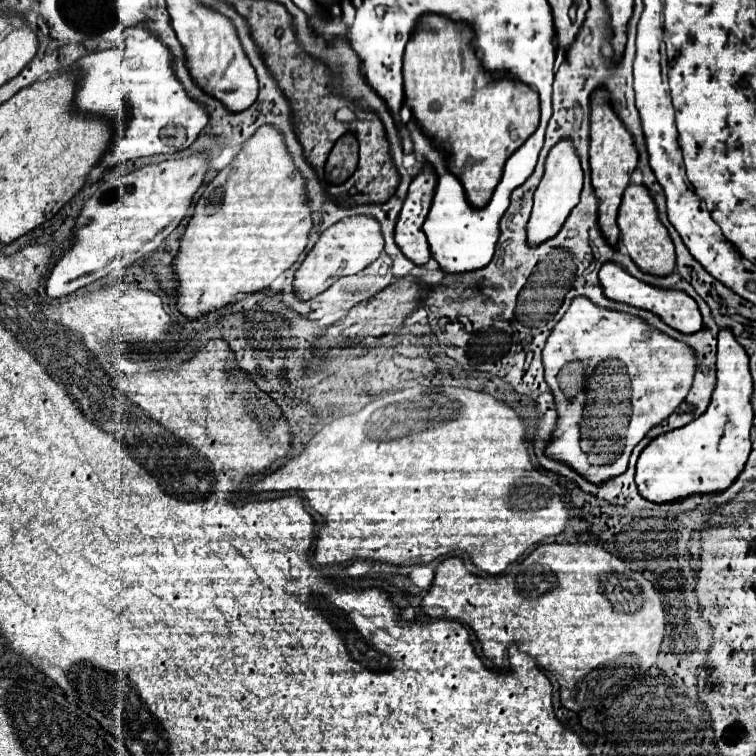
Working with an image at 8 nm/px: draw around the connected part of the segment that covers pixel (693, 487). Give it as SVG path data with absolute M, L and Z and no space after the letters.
M720 330L718 334L716 372L718 380L708 410L688 426L654 438L642 450L636 464L636 484L642 498L654 504L664 504L678 502L694 494L724 492L744 470L752 450L752 376L748 368L748 356L730 330Z

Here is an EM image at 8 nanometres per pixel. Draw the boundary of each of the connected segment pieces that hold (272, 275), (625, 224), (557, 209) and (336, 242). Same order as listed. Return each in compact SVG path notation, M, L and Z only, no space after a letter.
M262 126L246 140L236 158L216 174L196 200L196 208L180 238L180 250L172 262L176 274L176 306L188 320L238 302L238 294L256 294L266 290L284 270L288 270L308 244L312 230L310 206L304 192L304 178L296 170L282 134L274 126Z
M630 184L626 188L622 204L620 204L620 212L618 212L618 228L620 228L622 244L628 252L628 256L640 270L644 270L646 274L652 274L652 276L668 276L674 272L676 260L672 260L674 248L672 248L670 234L664 228L664 224L658 220L654 200L644 186Z
M570 140L558 142L546 158L544 178L542 178L542 182L540 182L536 194L534 194L534 208L532 208L528 226L526 226L528 246L540 246L560 232L560 226L564 226L572 208L576 206L576 202L580 202L582 176L584 174L582 174L582 168L580 168L580 160L578 160L578 154L576 154L572 142Z
M352 216L336 222L330 226L316 242L316 246L308 252L306 260L300 264L300 268L294 274L294 294L300 300L310 300L318 294L322 294L336 278L352 276L364 270L364 266L370 266L384 248L384 238L380 232L380 224L374 218L368 216Z

